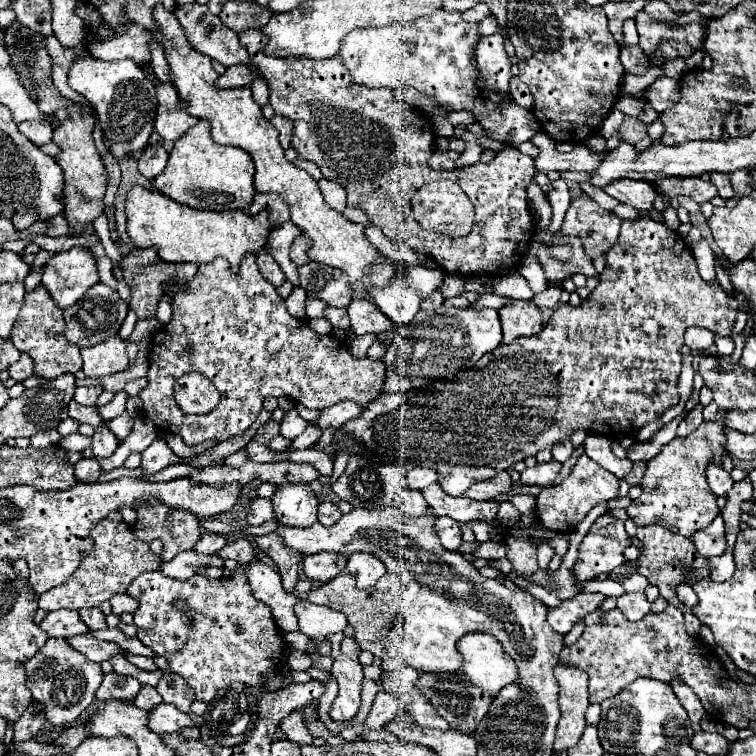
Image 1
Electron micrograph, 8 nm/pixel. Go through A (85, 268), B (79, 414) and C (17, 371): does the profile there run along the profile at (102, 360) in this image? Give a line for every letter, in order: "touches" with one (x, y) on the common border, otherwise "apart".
A: apart
B: apart
C: apart

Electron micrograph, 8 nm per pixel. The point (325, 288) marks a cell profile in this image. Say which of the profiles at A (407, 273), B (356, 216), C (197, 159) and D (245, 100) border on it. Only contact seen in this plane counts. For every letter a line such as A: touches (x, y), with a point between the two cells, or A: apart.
A: apart
B: apart
C: apart
D: touches (336, 268)

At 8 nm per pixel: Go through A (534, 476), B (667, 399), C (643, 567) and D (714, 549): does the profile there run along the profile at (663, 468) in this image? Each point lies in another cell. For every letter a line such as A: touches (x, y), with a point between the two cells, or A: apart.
A: apart
B: apart
C: touches (667, 529)
D: touches (705, 527)

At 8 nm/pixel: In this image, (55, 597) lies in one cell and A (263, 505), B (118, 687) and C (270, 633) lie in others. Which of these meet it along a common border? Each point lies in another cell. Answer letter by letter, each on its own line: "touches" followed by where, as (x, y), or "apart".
A: apart
B: apart
C: touches (139, 574)

